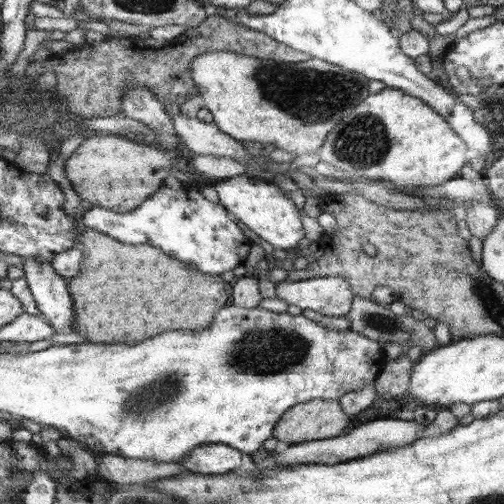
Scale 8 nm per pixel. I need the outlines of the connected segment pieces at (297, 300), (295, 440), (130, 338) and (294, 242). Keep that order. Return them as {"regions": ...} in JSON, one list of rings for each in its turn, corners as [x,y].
{"regions":[[[[321,277],[277,282],[277,296],[286,303],[311,308],[325,316],[346,316],[357,296],[351,283],[341,277]]],[[[315,400],[289,410],[275,426],[274,438],[281,446],[336,438],[352,422],[339,401]]],[[[89,227],[85,229],[79,242],[85,258],[83,270],[79,276],[68,279],[69,291],[75,301],[75,328],[72,330],[79,336],[85,334],[87,338],[84,338],[84,342],[131,344],[163,334],[165,330],[205,330],[211,326],[217,312],[231,301],[233,282],[225,282],[221,275],[193,270],[187,264],[177,262],[177,258],[171,258],[153,246],[127,246],[109,238],[103,232]]],[[[241,174],[219,181],[216,184],[216,192],[219,202],[270,247],[289,250],[298,247],[299,242],[305,238],[305,230],[301,222],[302,210],[297,208],[297,204],[278,185],[275,186],[255,176]]]]}

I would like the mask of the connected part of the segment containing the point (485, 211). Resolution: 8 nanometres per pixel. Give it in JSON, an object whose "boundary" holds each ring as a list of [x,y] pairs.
{"boundary":[[[483,201],[471,202],[466,205],[466,224],[471,234],[480,240],[485,240],[497,226],[503,215],[497,207]]]}

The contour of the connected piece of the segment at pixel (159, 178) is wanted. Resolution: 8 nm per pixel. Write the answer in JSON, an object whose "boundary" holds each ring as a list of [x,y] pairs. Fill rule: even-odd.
{"boundary":[[[92,135],[66,162],[67,179],[75,190],[91,202],[91,206],[107,206],[109,210],[132,211],[149,200],[165,178],[173,176],[173,156],[150,140],[140,142],[124,135]]]}

